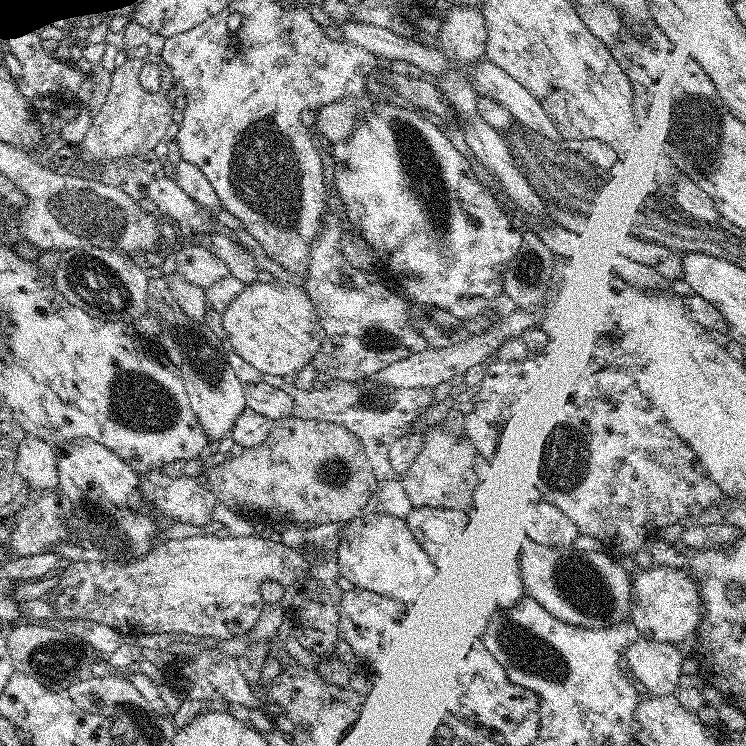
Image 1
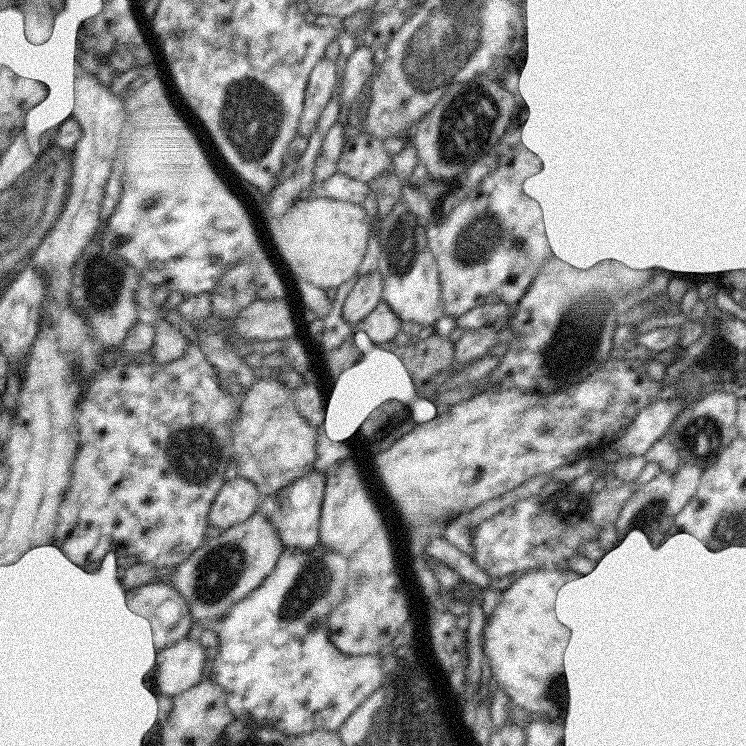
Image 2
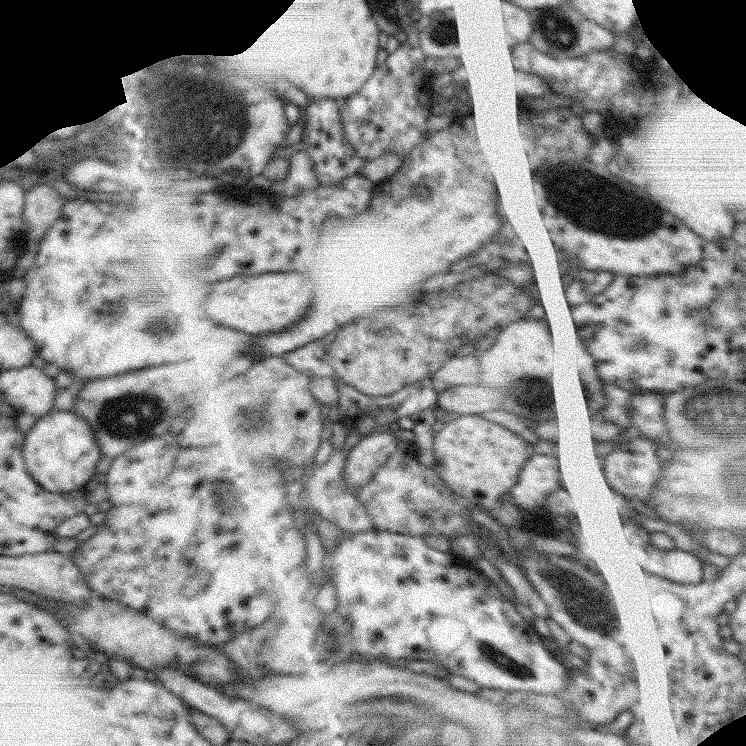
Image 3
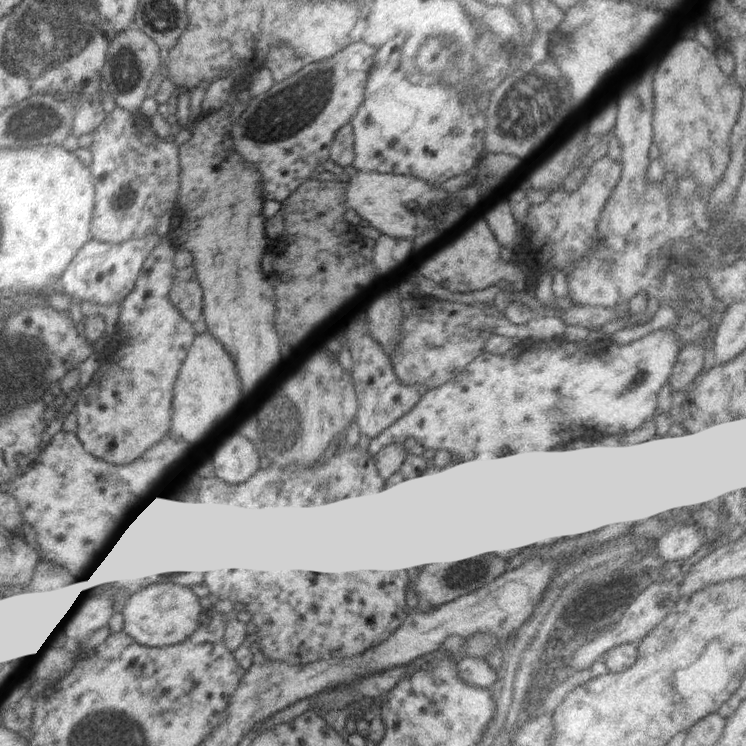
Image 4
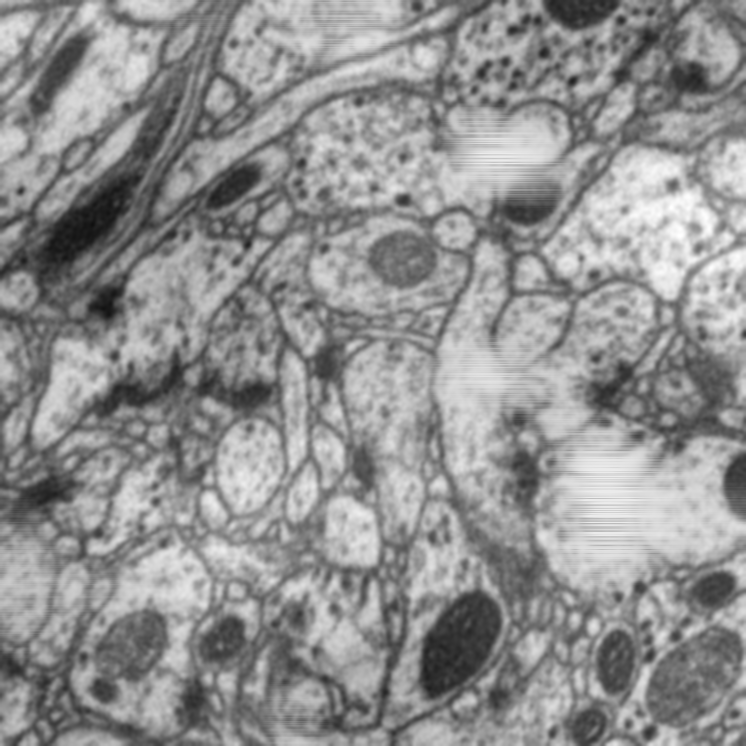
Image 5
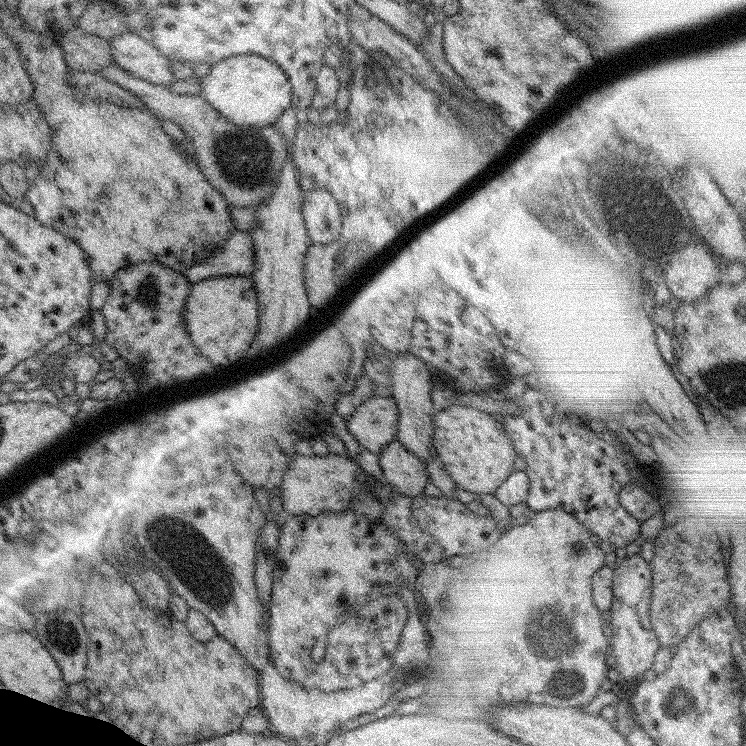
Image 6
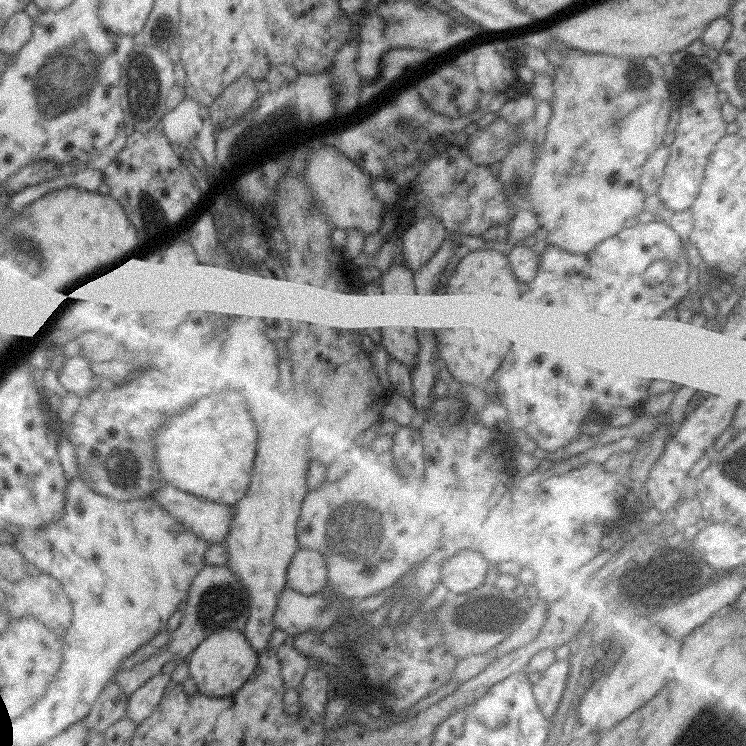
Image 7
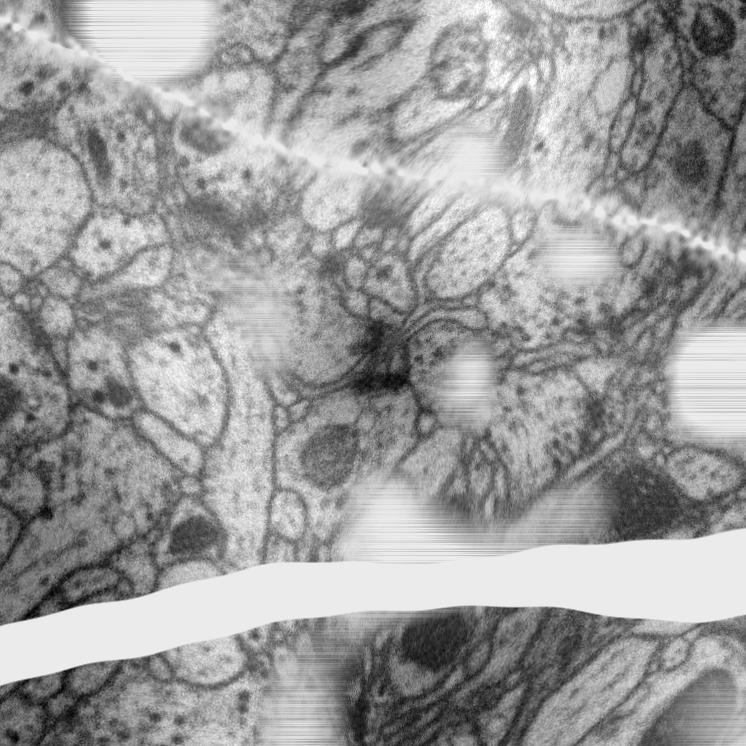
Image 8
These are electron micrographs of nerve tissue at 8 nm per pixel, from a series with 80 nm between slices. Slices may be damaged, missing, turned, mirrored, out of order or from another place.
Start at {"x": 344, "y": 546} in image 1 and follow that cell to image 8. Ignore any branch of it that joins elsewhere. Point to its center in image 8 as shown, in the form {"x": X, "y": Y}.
{"x": 179, "y": 382}

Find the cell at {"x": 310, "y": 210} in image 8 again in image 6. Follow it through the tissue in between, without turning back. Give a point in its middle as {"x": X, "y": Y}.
{"x": 315, "y": 483}

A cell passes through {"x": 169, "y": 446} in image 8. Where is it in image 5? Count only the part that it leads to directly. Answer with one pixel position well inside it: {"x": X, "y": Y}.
{"x": 529, "y": 274}

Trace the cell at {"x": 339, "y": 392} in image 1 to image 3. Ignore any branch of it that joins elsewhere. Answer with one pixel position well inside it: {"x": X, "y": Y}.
{"x": 362, "y": 414}

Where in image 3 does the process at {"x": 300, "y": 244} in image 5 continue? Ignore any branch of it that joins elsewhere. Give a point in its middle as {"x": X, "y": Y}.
{"x": 327, "y": 489}

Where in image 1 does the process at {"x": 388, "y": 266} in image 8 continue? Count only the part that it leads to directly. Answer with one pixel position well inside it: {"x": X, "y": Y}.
{"x": 251, "y": 428}

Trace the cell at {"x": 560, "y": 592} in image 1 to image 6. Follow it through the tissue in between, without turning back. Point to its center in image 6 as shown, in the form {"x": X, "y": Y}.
{"x": 247, "y": 165}

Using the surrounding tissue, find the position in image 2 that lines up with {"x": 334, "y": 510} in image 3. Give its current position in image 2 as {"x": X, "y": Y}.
{"x": 223, "y": 321}

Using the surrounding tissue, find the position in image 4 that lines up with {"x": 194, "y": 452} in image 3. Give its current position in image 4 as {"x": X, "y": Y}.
{"x": 247, "y": 481}

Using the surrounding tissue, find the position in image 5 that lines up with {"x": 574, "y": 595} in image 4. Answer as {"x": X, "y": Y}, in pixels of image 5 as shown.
{"x": 121, "y": 208}

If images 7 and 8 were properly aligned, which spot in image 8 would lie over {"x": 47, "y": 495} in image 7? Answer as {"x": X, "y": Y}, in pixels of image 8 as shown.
{"x": 48, "y": 413}

